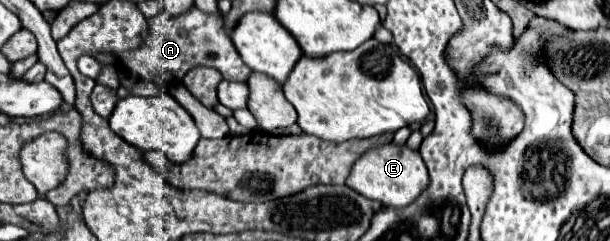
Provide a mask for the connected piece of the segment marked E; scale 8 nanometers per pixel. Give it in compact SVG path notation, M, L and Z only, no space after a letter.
M388 144L384 148L374 148L366 152L360 160L356 160L346 184L354 188L358 194L370 200L378 200L384 206L404 208L406 204L412 204L424 192L424 188L430 184L428 178L430 178L428 168L416 150L410 150L408 146Z

